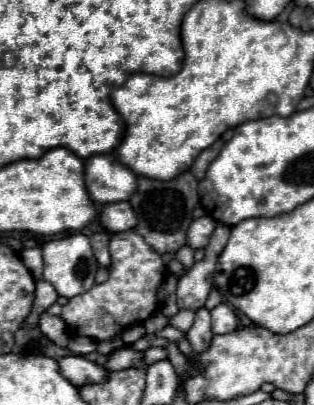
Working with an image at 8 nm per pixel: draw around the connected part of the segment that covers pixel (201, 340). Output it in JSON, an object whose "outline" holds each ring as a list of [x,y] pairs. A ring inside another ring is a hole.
{"outline":[[[206,307],[196,311],[194,317],[194,325],[190,327],[190,331],[186,333],[186,339],[190,341],[194,351],[206,351],[210,347],[212,341],[212,329],[210,329],[210,311]]]}

